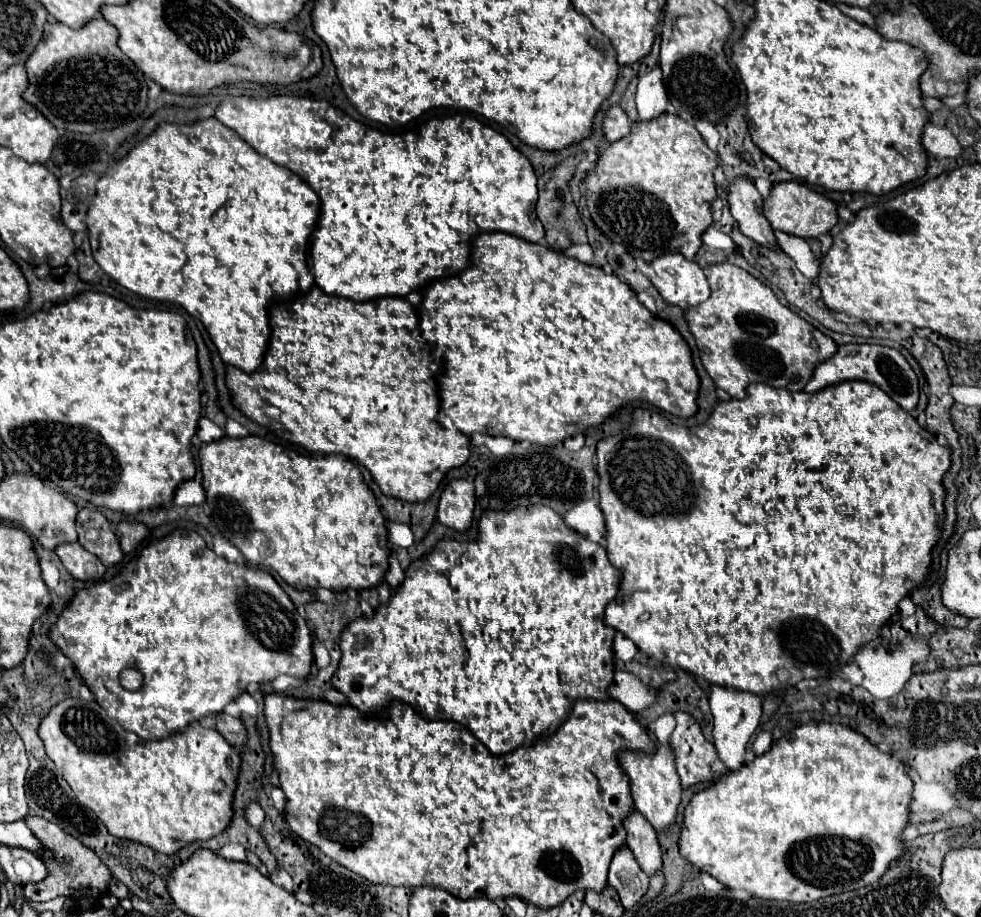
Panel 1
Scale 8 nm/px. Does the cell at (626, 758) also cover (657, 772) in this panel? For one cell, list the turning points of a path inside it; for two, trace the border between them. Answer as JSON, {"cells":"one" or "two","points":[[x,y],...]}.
{"cells":"one","points":[[643,763]]}

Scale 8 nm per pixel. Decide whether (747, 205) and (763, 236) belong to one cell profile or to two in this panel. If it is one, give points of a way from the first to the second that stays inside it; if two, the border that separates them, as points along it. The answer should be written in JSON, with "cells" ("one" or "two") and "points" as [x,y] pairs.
{"cells":"one","points":[[760,237]]}

